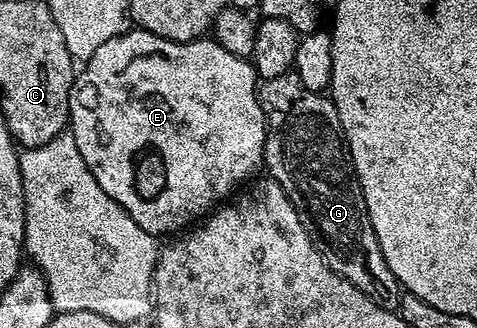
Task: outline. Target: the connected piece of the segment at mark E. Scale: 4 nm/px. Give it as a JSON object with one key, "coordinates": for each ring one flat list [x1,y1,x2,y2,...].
{"coordinates":[[129,29,118,37,110,37,110,41,100,46,81,67,84,68,81,71,79,68,75,76,74,94,68,102,70,130,78,145,78,153,82,153,82,161,90,165,90,173,94,173,94,181,98,181,98,185,102,185,102,189,106,189,106,193,110,193,110,197,114,197,114,201,118,201,118,205,122,205,122,209,126,209,126,213,130,213,130,217,134,217,134,221,138,221,138,225,146,229,146,233,163,237,163,235,171,236,173,233,183,232,189,225,207,216,217,205,223,204,241,184,251,180,257,174,256,170,261,170,264,161,266,127,260,104,256,69,245,56,235,55,222,49,222,45,218,45,215,38,201,37,193,39,191,43,175,43,149,31]]}

